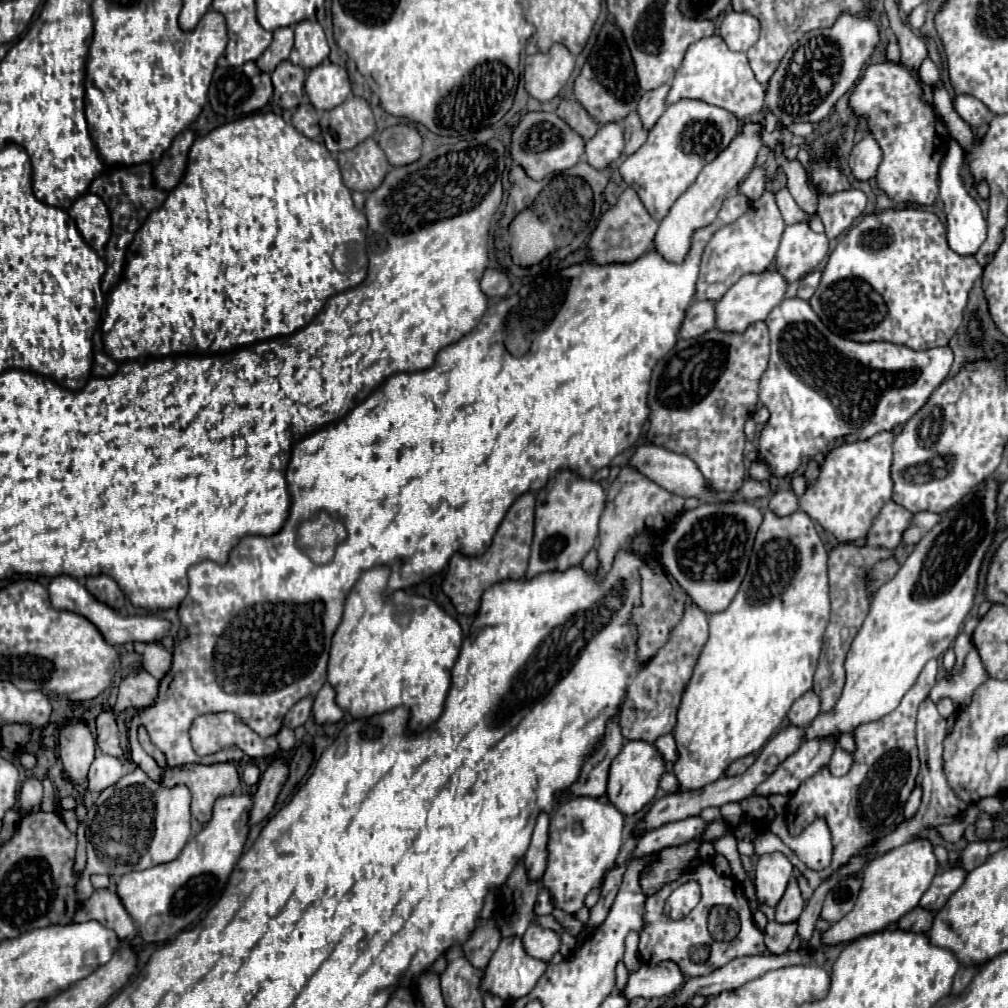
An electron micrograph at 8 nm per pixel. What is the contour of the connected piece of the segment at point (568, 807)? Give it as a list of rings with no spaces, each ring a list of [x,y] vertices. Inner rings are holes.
[[[571,798],[551,816],[549,826],[549,864],[543,876],[555,908],[575,914],[585,906],[585,896],[601,886],[605,872],[615,864],[623,838],[623,814],[609,802],[595,798]],[[575,822],[583,826],[581,834],[573,832]]]

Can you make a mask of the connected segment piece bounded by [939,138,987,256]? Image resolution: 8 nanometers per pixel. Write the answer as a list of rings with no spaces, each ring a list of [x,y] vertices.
[[[949,140],[949,148],[941,160],[939,166],[939,196],[943,200],[945,206],[945,216],[947,216],[947,240],[949,246],[957,252],[957,254],[975,254],[981,244],[987,238],[987,220],[981,214],[979,204],[975,202],[975,198],[967,192],[965,182],[963,182],[963,164],[965,164],[965,150],[961,148],[961,144],[957,140]]]

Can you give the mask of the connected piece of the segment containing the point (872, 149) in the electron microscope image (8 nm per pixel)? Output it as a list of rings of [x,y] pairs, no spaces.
[[[865,134],[851,152],[851,172],[857,180],[871,180],[881,164],[881,148],[871,134]]]

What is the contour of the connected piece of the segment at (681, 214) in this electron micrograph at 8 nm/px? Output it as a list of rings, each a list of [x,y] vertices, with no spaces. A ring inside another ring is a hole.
[[[745,122],[741,126],[741,130],[737,132],[737,136],[733,138],[733,142],[713,162],[709,162],[701,170],[695,184],[671,206],[669,214],[659,222],[659,230],[655,234],[655,250],[663,258],[667,258],[669,262],[683,262],[683,258],[691,246],[693,230],[711,224],[715,220],[723,200],[727,198],[727,194],[733,192],[739,186],[739,182],[743,182],[743,178],[753,170],[757,152],[763,146],[761,132],[763,132],[763,126],[759,122]]]

